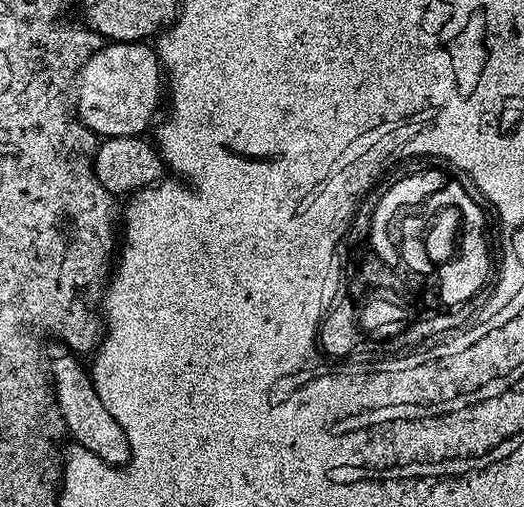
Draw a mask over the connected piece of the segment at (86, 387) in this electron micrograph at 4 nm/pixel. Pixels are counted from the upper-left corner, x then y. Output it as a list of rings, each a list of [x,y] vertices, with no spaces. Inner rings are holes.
[[[66,354],[62,364],[49,365],[48,372],[52,377],[54,400],[58,403],[58,409],[62,415],[62,421],[66,424],[66,431],[73,443],[84,446],[84,450],[92,450],[96,458],[100,458],[109,464],[123,465],[130,461],[130,447],[128,446],[128,434],[120,430],[120,422],[108,414],[104,402],[100,402],[100,394],[96,394],[96,386],[90,377],[87,367],[81,364],[81,359]]]

